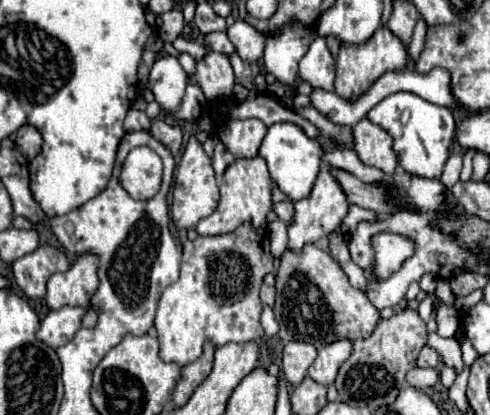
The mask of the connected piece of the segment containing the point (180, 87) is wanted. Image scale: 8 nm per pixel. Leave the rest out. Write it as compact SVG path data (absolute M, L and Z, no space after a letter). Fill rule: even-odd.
M158 55L158 59L150 69L146 89L154 93L154 99L160 103L162 109L174 113L182 101L186 83L188 83L188 77L178 57Z

